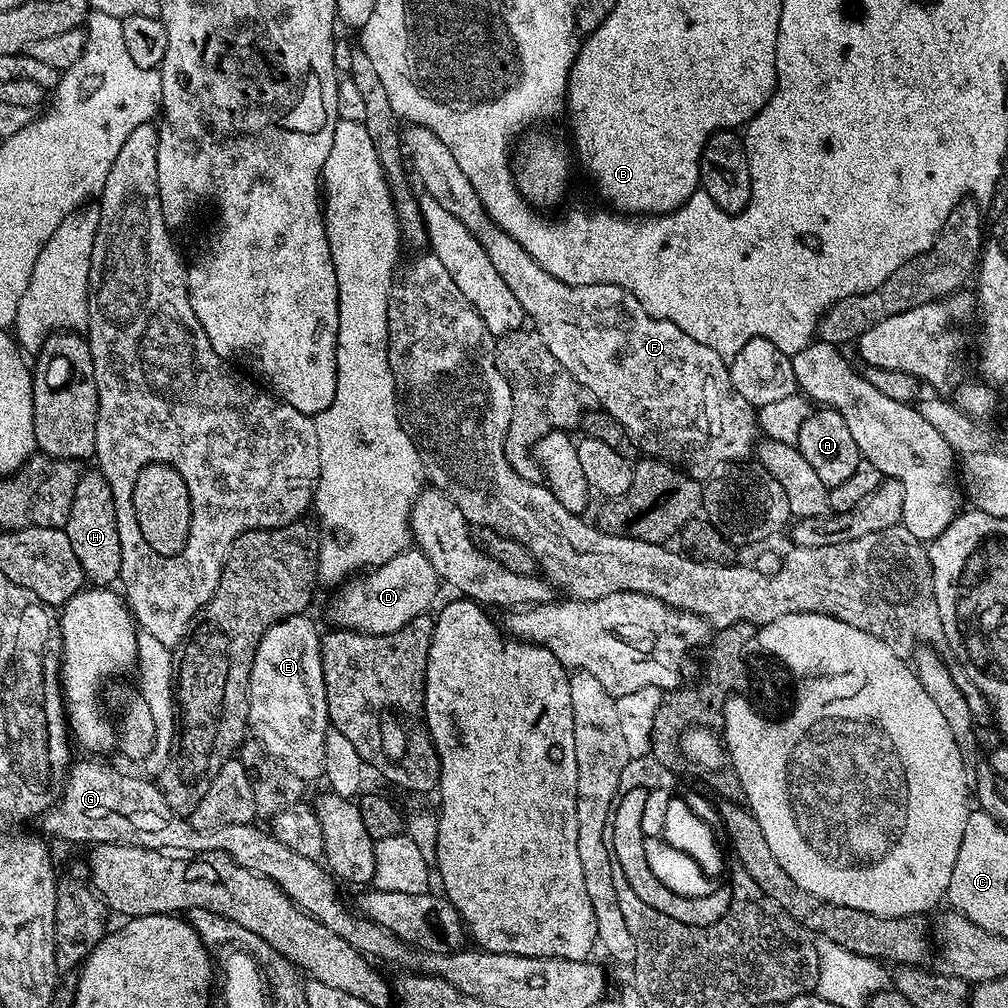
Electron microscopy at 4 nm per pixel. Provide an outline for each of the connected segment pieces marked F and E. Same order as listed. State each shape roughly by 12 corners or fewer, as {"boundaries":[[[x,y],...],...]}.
{"boundaries":[[[434,130],[402,147],[486,250],[546,350],[701,482],[747,461],[757,409],[725,357],[622,286],[546,274]],[[279,620],[254,654],[251,735],[305,782],[330,727],[321,629]]]}

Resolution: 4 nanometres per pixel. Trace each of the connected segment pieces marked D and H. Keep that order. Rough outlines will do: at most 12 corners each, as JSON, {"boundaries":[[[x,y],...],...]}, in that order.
{"boundaries":[[[415,546],[349,579],[332,600],[337,629],[402,630],[442,581]],[[81,471],[63,529],[85,581],[120,578],[114,494]]]}

